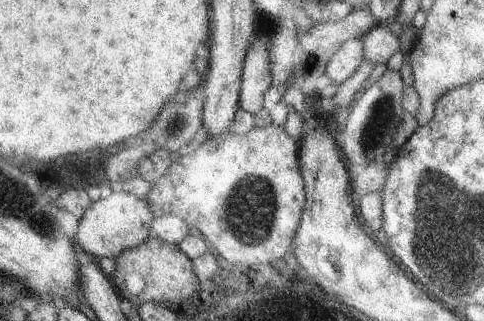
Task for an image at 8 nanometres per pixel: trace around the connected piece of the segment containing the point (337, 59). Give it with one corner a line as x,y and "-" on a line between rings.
360,38
345,40
334,51
323,73
330,78
332,83
339,85
358,68
364,59
363,44

